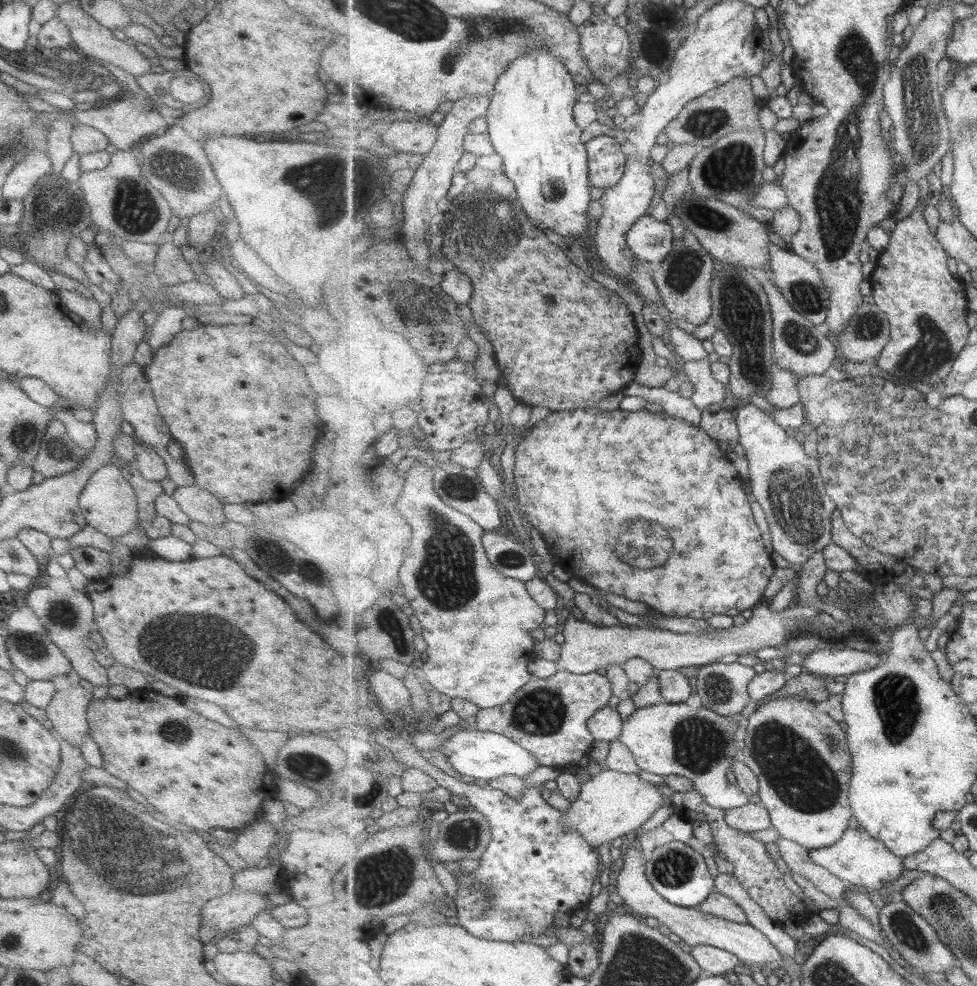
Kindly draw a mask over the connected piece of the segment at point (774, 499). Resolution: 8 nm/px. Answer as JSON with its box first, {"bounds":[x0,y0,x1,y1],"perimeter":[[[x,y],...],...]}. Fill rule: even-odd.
{"bounds":[735,403,838,565],"perimeter":[[[752,403],[740,404],[735,412],[739,444],[749,464],[749,486],[761,504],[769,524],[774,551],[791,565],[804,565],[832,544],[832,518],[838,508],[828,495],[822,478],[822,458],[807,456],[803,445],[777,424],[774,416]]]}

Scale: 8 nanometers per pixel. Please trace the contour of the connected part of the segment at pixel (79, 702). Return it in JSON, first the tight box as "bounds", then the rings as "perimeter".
{"bounds":[45,684,93,747],"perimeter":[[[58,684],[58,689],[45,706],[45,714],[52,724],[52,732],[58,739],[65,739],[79,747],[87,733],[85,708],[92,702],[93,692],[81,686]]]}

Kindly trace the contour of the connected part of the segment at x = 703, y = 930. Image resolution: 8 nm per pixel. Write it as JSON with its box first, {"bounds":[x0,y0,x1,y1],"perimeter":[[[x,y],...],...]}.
{"bounds":[616,847,783,968],"perimeter":[[[635,847],[628,850],[623,856],[624,866],[616,878],[616,883],[619,889],[619,894],[625,900],[624,904],[631,907],[636,916],[644,919],[648,916],[654,917],[658,920],[662,929],[667,931],[670,935],[675,934],[676,939],[682,939],[691,947],[699,944],[708,944],[711,946],[721,947],[736,954],[743,962],[744,968],[752,964],[765,965],[765,962],[777,962],[783,965],[783,954],[771,944],[771,940],[755,928],[751,924],[739,924],[707,912],[701,912],[698,908],[685,908],[677,906],[667,899],[663,898],[651,882],[649,882],[646,875],[647,857],[645,853],[641,852],[640,848]]]}

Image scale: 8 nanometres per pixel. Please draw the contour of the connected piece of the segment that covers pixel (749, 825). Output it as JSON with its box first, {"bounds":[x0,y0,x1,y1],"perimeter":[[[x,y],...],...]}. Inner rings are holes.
{"bounds":[725,802,772,832],"perimeter":[[[762,802],[747,803],[745,806],[728,810],[725,819],[731,827],[737,827],[741,831],[759,832],[759,830],[765,830],[772,826],[769,810]]]}

